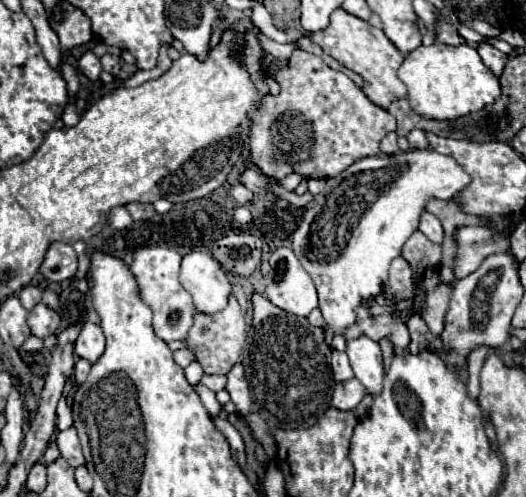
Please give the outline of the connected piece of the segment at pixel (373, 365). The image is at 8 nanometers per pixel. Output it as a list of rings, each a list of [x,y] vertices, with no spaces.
[[[366,336],[348,342],[348,358],[354,368],[354,376],[366,388],[366,394],[378,396],[382,392],[384,382],[384,366],[382,366],[382,352],[378,342],[372,342]]]

